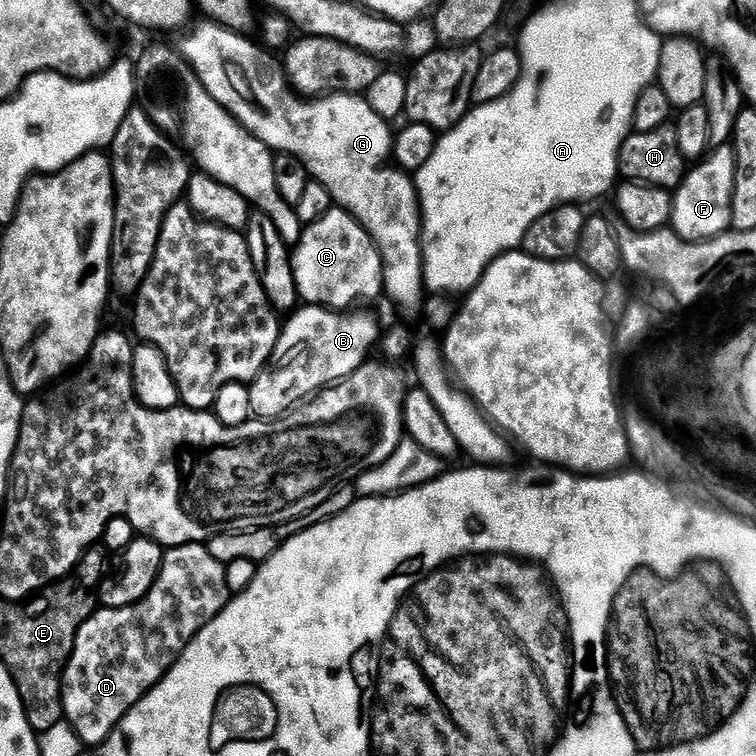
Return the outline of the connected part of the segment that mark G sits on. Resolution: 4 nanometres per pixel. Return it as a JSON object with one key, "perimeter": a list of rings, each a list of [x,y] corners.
{"perimeter":[[[203,22],[181,44],[178,44],[178,51],[185,60],[188,61],[194,71],[196,77],[202,82],[202,86],[206,86],[206,90],[210,94],[210,98],[214,98],[214,102],[218,102],[225,108],[229,114],[236,119],[247,132],[253,132],[254,135],[261,140],[267,148],[271,148],[273,153],[279,154],[285,152],[294,158],[298,158],[306,166],[309,177],[318,182],[322,182],[322,186],[326,186],[326,190],[330,190],[332,195],[333,205],[339,206],[344,211],[349,212],[362,227],[372,235],[376,241],[378,250],[382,254],[382,266],[384,267],[384,292],[392,300],[397,300],[400,304],[405,304],[406,307],[412,308],[416,303],[419,305],[425,299],[426,289],[424,286],[424,252],[420,248],[420,197],[416,194],[415,179],[403,168],[390,162],[394,156],[394,132],[389,121],[383,120],[372,107],[369,106],[367,99],[360,94],[325,94],[315,98],[301,98],[290,87],[290,81],[285,73],[284,65],[279,59],[276,60],[271,51],[267,47],[261,46],[255,40],[247,40],[247,35],[234,32],[230,28],[224,28],[221,24],[215,22]]]}

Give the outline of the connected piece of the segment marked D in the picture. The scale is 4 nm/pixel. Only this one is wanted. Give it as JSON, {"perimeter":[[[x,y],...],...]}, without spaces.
{"perimeter":[[[183,544],[177,548],[169,548],[165,551],[164,561],[154,586],[137,604],[131,604],[125,608],[97,607],[92,617],[78,630],[72,656],[68,660],[68,665],[64,671],[64,720],[76,731],[81,745],[95,746],[104,743],[104,739],[116,729],[118,722],[122,722],[124,715],[176,665],[176,661],[184,653],[189,642],[225,608],[229,599],[230,593],[226,582],[225,564],[218,562],[218,558],[214,558],[214,554],[210,554],[210,550],[204,544]]]}

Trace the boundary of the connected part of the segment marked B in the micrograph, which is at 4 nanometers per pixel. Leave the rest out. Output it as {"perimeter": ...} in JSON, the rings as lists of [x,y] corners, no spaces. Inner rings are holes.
{"perimeter":[[[300,306],[283,321],[267,368],[251,381],[248,390],[257,417],[275,418],[291,412],[365,364],[368,350],[377,343],[380,328],[374,317],[356,311],[360,310]]]}

